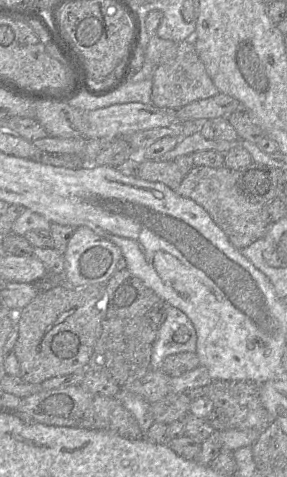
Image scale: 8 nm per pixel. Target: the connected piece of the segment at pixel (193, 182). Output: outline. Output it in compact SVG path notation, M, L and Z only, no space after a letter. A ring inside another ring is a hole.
M194 166L183 178L176 192L202 206L215 224L226 234L239 251L263 238L271 226L266 205L253 204L237 188L237 171L225 166L211 168Z

